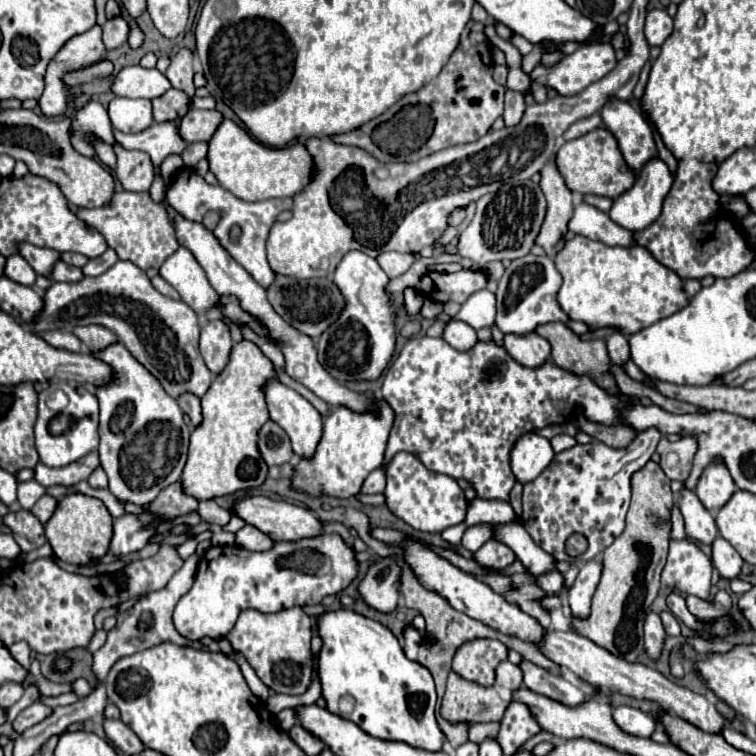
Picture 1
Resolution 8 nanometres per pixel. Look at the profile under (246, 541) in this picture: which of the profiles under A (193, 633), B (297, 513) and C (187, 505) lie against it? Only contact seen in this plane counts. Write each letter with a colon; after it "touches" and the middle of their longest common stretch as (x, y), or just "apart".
A: touches (254, 550)
B: touches (261, 531)
C: apart

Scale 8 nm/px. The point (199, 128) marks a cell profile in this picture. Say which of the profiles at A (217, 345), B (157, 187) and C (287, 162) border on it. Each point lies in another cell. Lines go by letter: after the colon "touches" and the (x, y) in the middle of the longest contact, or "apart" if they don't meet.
A: apart
B: apart
C: touches (215, 130)

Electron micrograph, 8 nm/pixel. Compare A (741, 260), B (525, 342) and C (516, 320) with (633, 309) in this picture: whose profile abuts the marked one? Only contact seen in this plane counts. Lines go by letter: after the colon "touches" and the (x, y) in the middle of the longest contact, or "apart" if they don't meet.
A: touches (660, 262)
B: apart
C: touches (560, 287)

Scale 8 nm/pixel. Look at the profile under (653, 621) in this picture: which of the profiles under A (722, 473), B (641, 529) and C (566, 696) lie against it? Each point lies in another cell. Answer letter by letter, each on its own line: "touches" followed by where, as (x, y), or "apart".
A: apart
B: touches (643, 630)
C: apart

